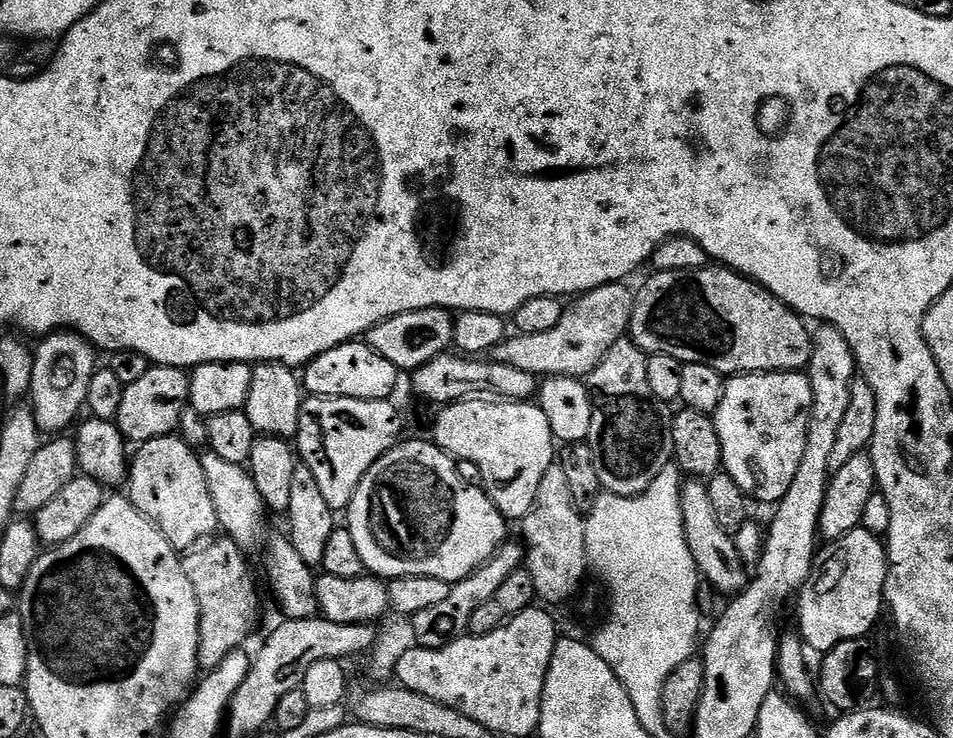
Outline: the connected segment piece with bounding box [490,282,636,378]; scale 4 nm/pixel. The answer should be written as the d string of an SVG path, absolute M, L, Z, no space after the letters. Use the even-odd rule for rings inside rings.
M624 282L607 284L575 297L565 307L562 322L558 322L558 326L545 330L543 334L509 335L491 352L491 359L502 362L506 366L518 366L518 370L530 370L530 374L534 374L538 378L549 376L588 377L600 365L602 358L606 358L606 354L610 354L610 346L614 346L614 342L623 340L629 335L636 298L633 289L628 289L628 286Z

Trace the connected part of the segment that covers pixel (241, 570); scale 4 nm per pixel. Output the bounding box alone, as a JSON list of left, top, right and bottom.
[183,538,260,669]

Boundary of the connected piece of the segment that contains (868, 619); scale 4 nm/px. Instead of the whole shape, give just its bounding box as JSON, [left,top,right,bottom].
[800,526,888,654]

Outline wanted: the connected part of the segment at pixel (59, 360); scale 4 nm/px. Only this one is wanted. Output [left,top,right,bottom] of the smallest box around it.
[30,330,98,434]

